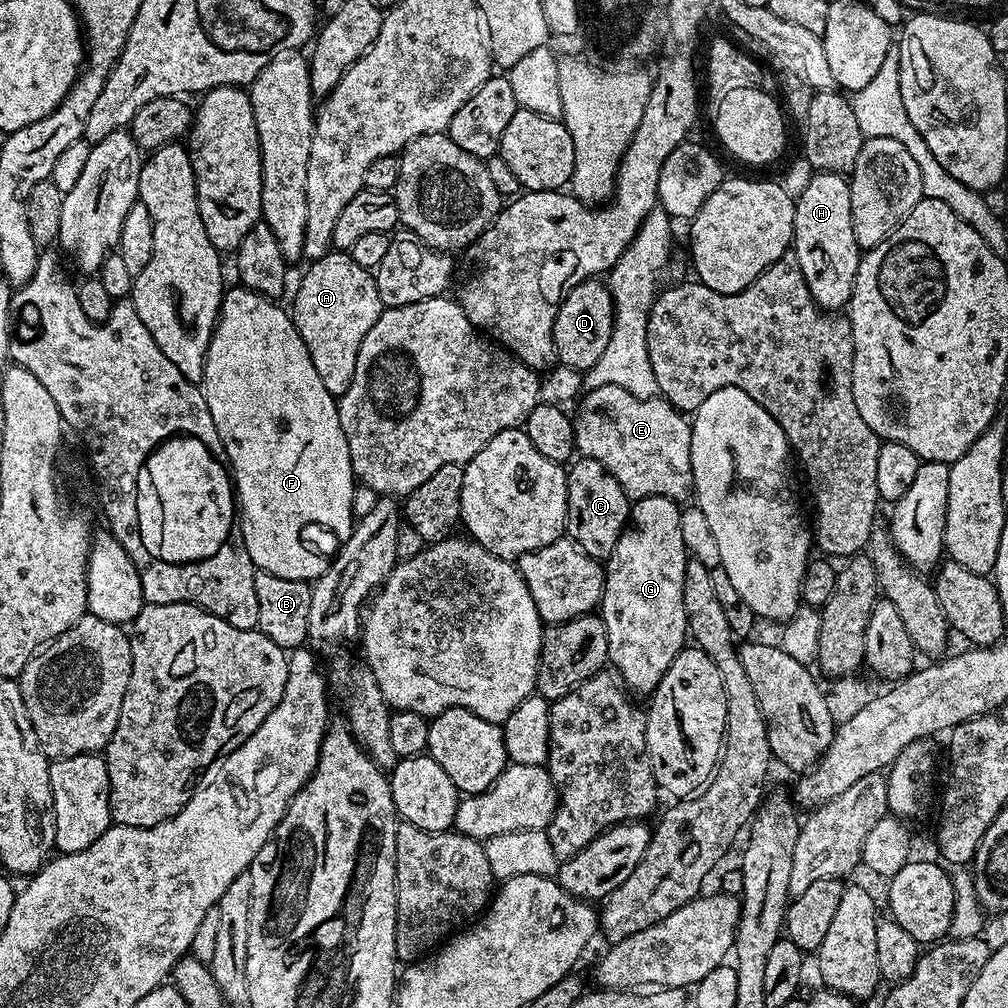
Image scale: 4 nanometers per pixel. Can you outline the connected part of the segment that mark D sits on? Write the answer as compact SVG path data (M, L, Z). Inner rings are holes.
M603 279L583 280L578 286L574 286L574 290L570 290L563 300L559 301L554 318L552 333L557 361L570 366L578 373L587 372L606 351L615 321L616 301Z

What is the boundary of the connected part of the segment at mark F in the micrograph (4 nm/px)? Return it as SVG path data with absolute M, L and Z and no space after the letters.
M243 286L229 287L224 294L224 300L220 304L220 319L216 322L216 328L212 331L212 341L206 354L206 366L204 367L204 378L202 391L206 398L206 406L210 406L210 418L214 418L214 426L220 435L220 441L224 447L224 455L228 457L236 495L238 497L238 515L240 518L240 529L244 535L244 545L250 554L250 558L261 572L269 572L278 578L290 578L291 580L307 580L315 582L322 574L326 574L330 563L329 553L319 552L311 548L304 541L304 528L311 524L317 524L325 528L336 542L342 542L350 538L354 515L352 516L352 503L356 500L356 488L358 481L352 472L350 462L350 446L346 446L346 434L342 434L342 422L340 421L340 410L337 397L322 386L322 378L318 378L318 370L314 370L314 362L310 362L310 354L306 350L306 342L298 334L291 315L279 307L279 303L267 300L266 297L252 292Z

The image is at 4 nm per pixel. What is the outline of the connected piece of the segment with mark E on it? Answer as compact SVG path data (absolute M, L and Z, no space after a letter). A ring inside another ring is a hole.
M598 386L587 389L575 405L574 438L577 453L585 460L597 460L618 478L618 486L628 495L629 501L635 502L651 496L665 496L677 502L693 495L692 463L690 462L690 438L692 425L685 413L677 410L659 395L643 400L622 386Z

